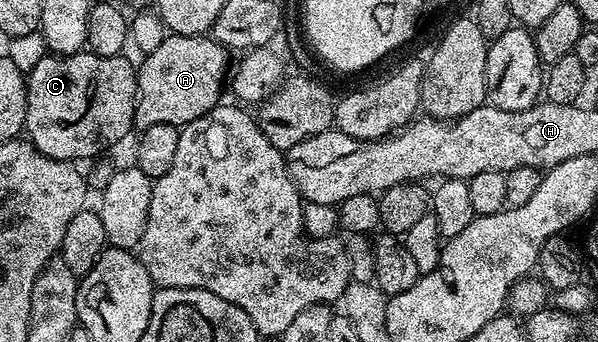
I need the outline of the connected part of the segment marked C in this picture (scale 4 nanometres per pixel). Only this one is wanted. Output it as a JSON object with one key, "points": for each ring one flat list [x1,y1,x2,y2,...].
{"points":[[91,51,47,56,26,73,28,110,24,127,27,140,38,152,50,159,80,163,83,157,99,158,111,145,118,144,128,132,133,132,137,70,126,56,103,57]]}

